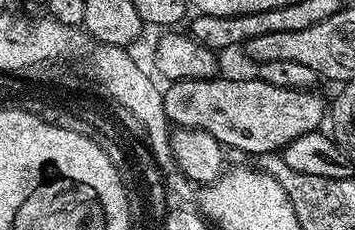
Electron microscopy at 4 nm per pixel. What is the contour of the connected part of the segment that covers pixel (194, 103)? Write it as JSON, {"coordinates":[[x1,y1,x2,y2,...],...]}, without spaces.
{"coordinates":[[256,78,221,79,172,81,164,89,163,98,170,125,203,130,226,149,238,148,261,156,264,152,280,153,295,138,318,131,321,119,326,119,327,104,316,96,316,91,271,86]]}

